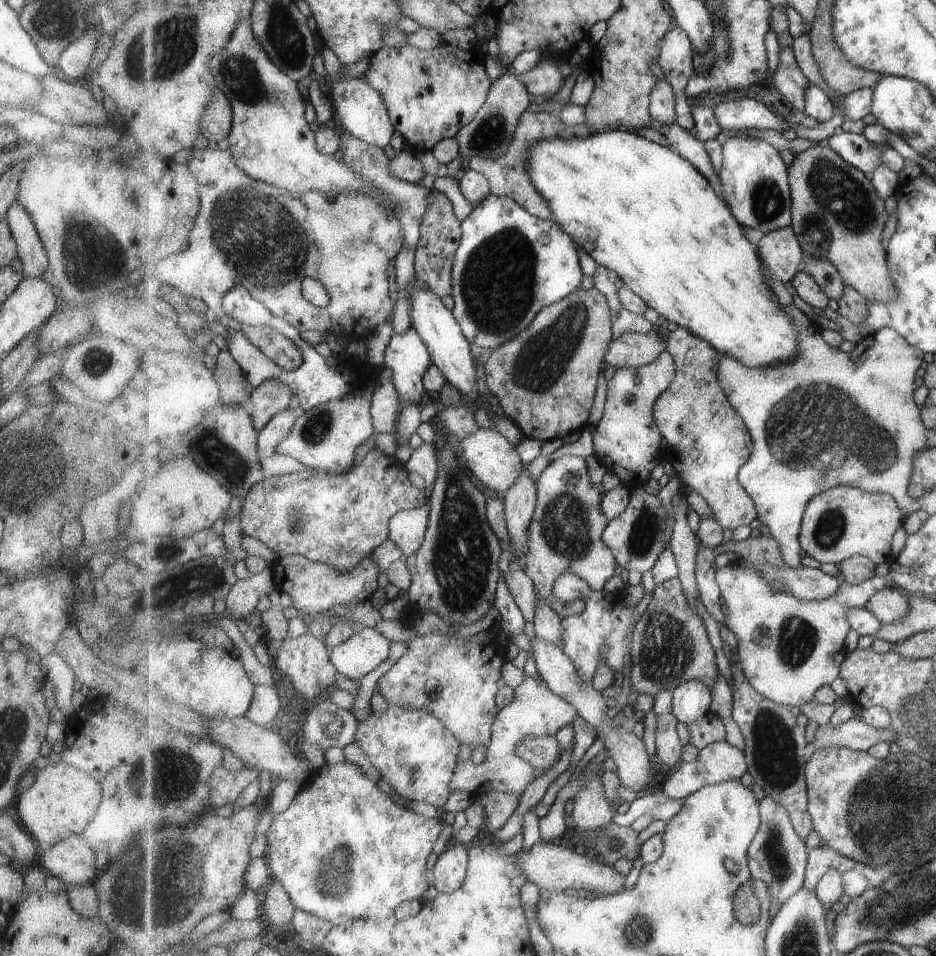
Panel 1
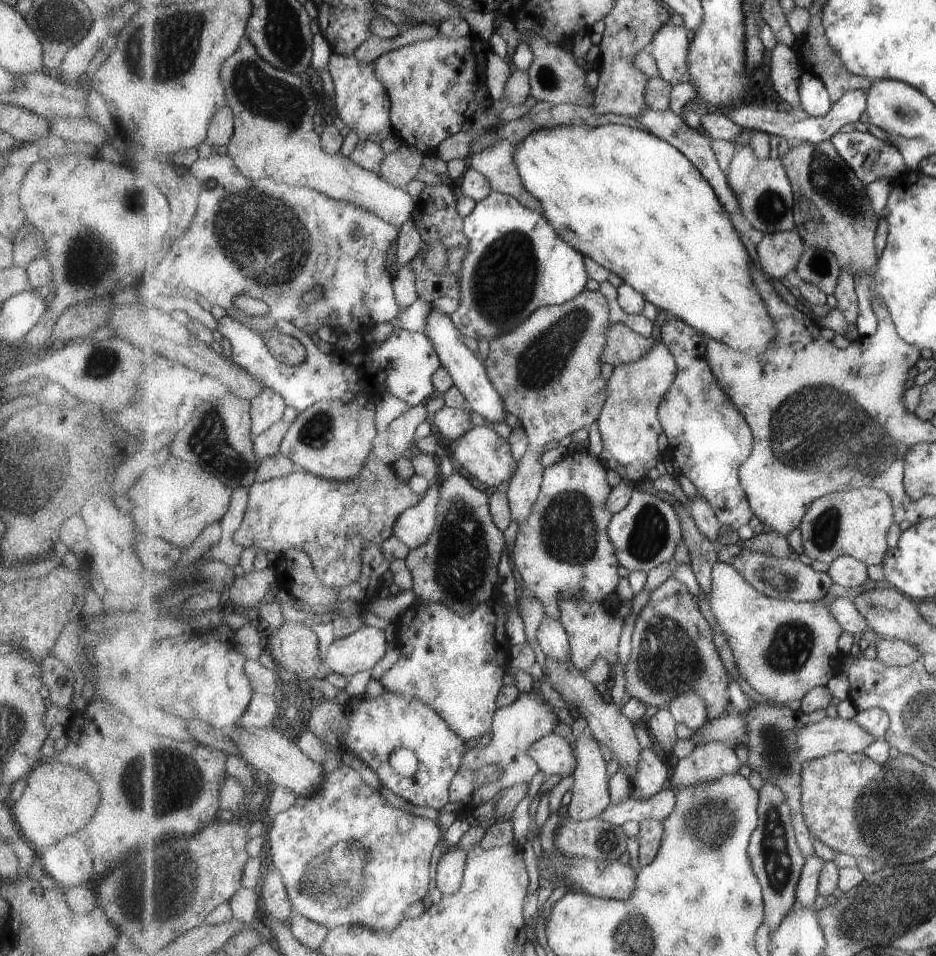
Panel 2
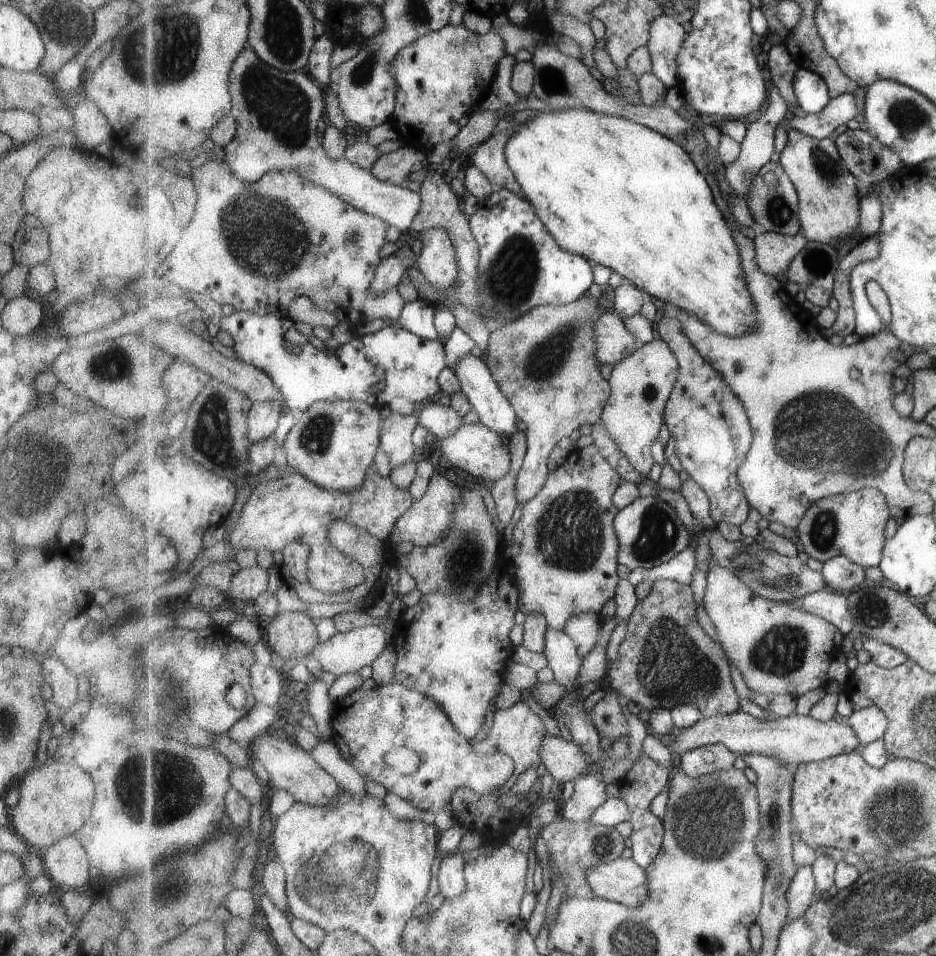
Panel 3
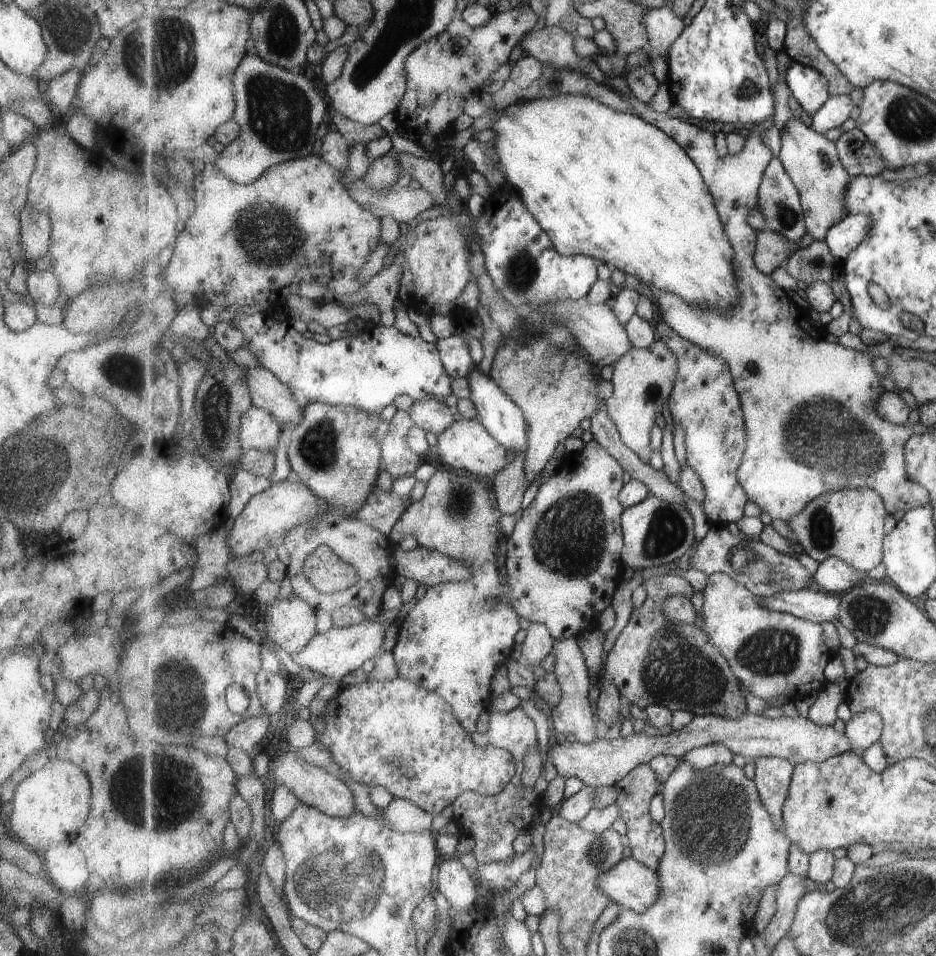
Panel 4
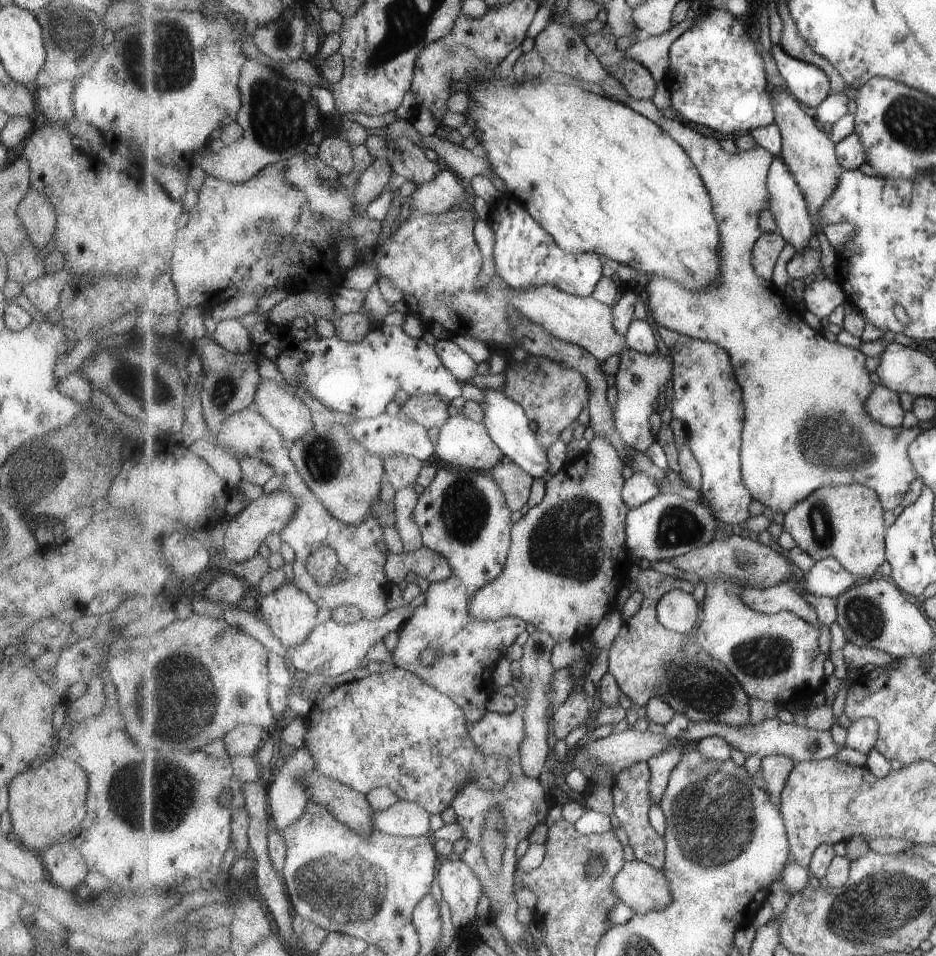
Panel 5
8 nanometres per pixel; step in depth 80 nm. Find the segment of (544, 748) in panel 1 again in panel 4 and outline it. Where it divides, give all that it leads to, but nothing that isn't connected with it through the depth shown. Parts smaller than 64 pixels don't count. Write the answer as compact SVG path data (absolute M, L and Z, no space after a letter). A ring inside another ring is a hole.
M751 711L742 717L731 718L721 715L696 716L691 724L680 731L668 735L647 736L647 734L631 734L625 738L606 740L597 739L590 745L577 740L555 743L547 755L557 770L557 774L571 778L577 777L585 785L594 787L615 786L628 772L637 765L650 763L657 755L673 755L682 759L693 749L723 743L733 754L740 754L747 760L761 757L777 756L787 759L794 765L799 763L822 763L831 757L852 750L852 740L846 730L839 732L833 725L821 726L808 717L801 718L781 715L775 719L753 714Z

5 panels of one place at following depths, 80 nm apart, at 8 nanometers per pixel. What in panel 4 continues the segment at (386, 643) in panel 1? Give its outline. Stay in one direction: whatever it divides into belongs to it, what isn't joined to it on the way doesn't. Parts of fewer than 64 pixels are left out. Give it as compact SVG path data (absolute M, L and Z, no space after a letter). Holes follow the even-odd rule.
M400 618L390 623L366 620L361 624L350 627L332 626L325 633L318 634L313 638L300 653L292 655L292 660L303 669L308 668L316 673L323 674L329 680L336 680L339 683L347 674L359 670L367 660L371 660L371 658L376 660L381 656L387 627L390 624L398 626Z

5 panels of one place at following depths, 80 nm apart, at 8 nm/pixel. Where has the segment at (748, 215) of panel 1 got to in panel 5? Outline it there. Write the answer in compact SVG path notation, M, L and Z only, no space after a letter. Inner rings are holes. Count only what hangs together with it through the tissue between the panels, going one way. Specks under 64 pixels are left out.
M775 157L770 166L768 189L771 198L770 211L775 217L778 226L777 232L781 233L797 251L803 252L809 248L811 236L816 234L816 224L812 221L803 191L799 188L795 177L781 157Z

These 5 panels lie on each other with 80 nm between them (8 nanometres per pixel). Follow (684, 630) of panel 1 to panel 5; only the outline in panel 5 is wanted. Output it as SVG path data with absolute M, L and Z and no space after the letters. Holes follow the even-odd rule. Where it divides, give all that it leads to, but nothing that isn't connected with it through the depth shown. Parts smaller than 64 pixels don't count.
M632 565L629 581L637 583L643 593L642 607L626 620L608 652L608 670L619 683L622 694L637 706L647 706L652 698L660 697L677 713L686 714L692 721L713 721L730 725L751 722L749 695L729 667L714 659L702 647L697 634L680 633L665 628L658 617L658 602L675 589L695 590L695 586L673 575L656 571L655 567L639 570Z

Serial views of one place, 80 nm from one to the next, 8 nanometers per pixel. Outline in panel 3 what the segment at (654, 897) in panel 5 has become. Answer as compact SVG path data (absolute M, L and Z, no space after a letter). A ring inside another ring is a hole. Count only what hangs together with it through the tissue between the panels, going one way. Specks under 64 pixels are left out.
M633 857L601 863L587 876L594 894L602 899L633 907L648 897L648 872Z

